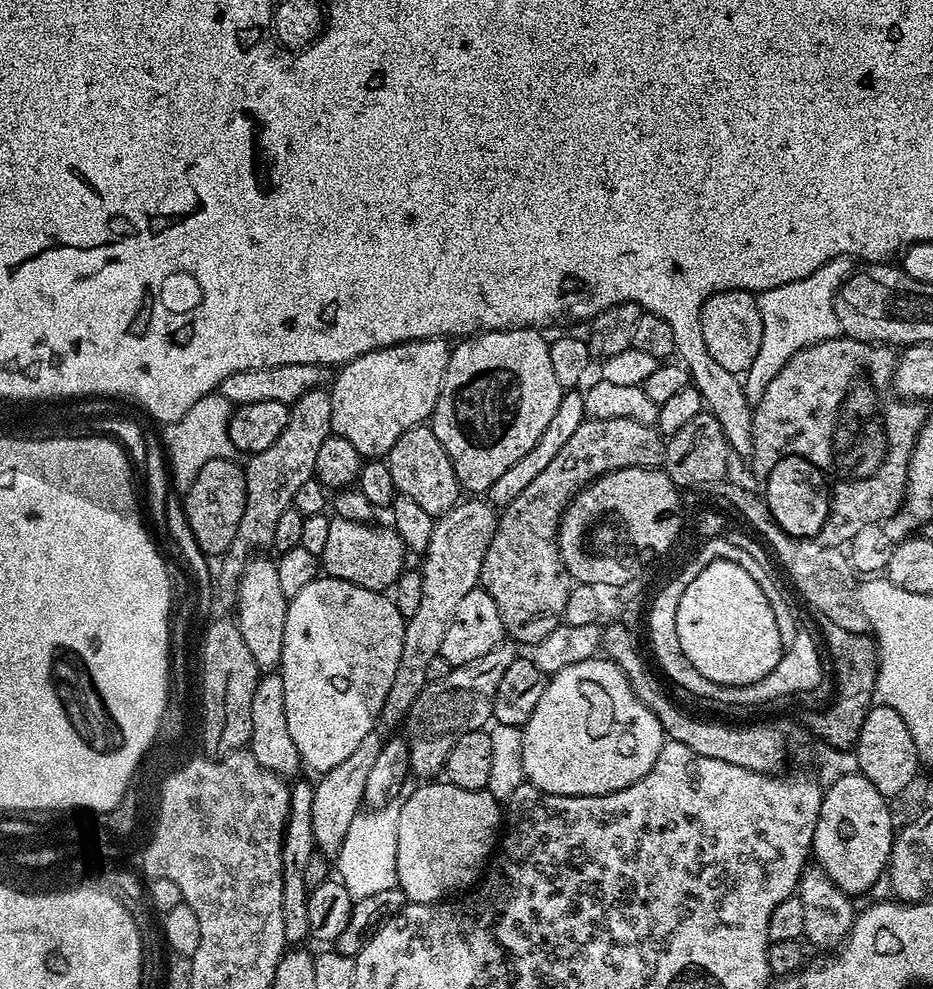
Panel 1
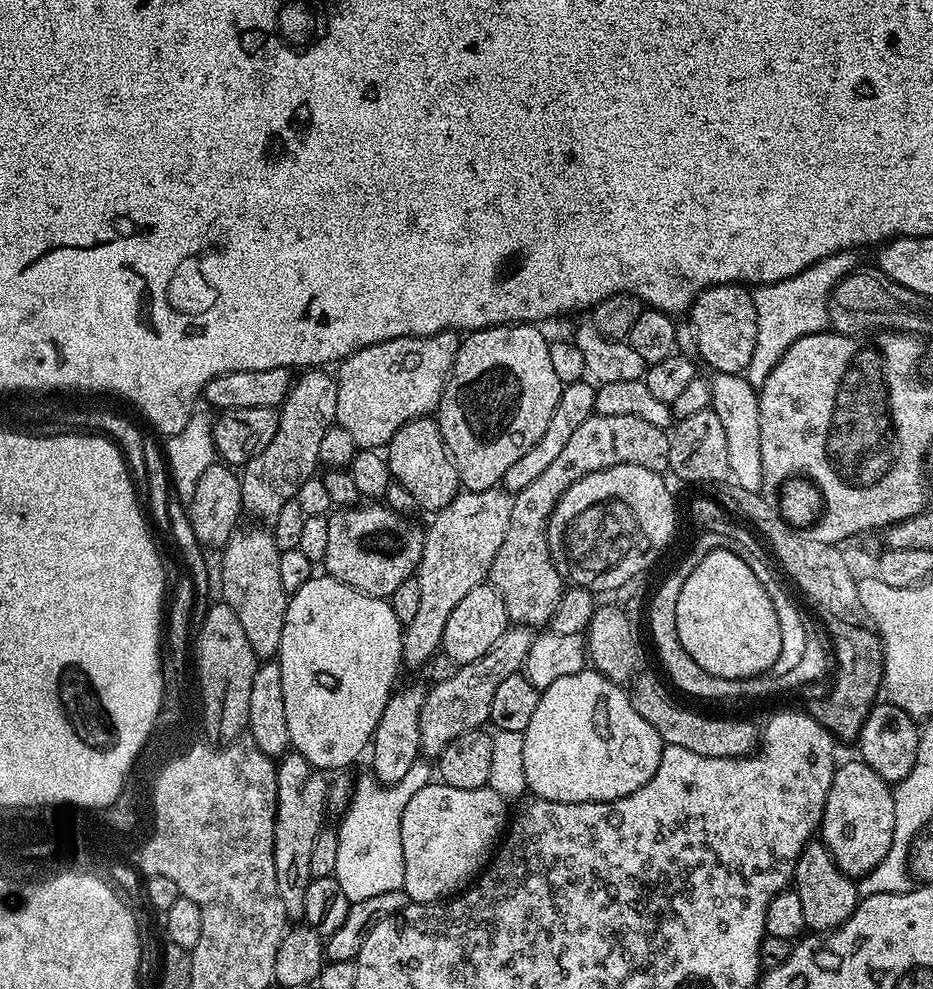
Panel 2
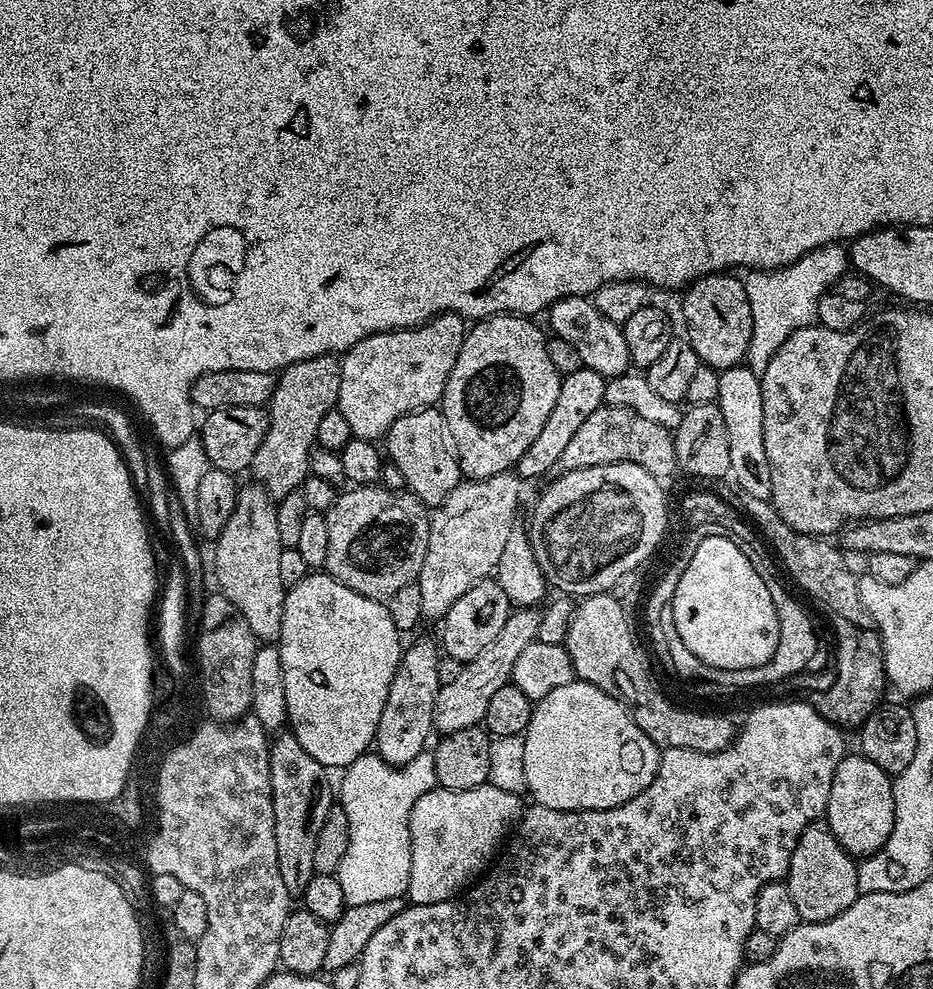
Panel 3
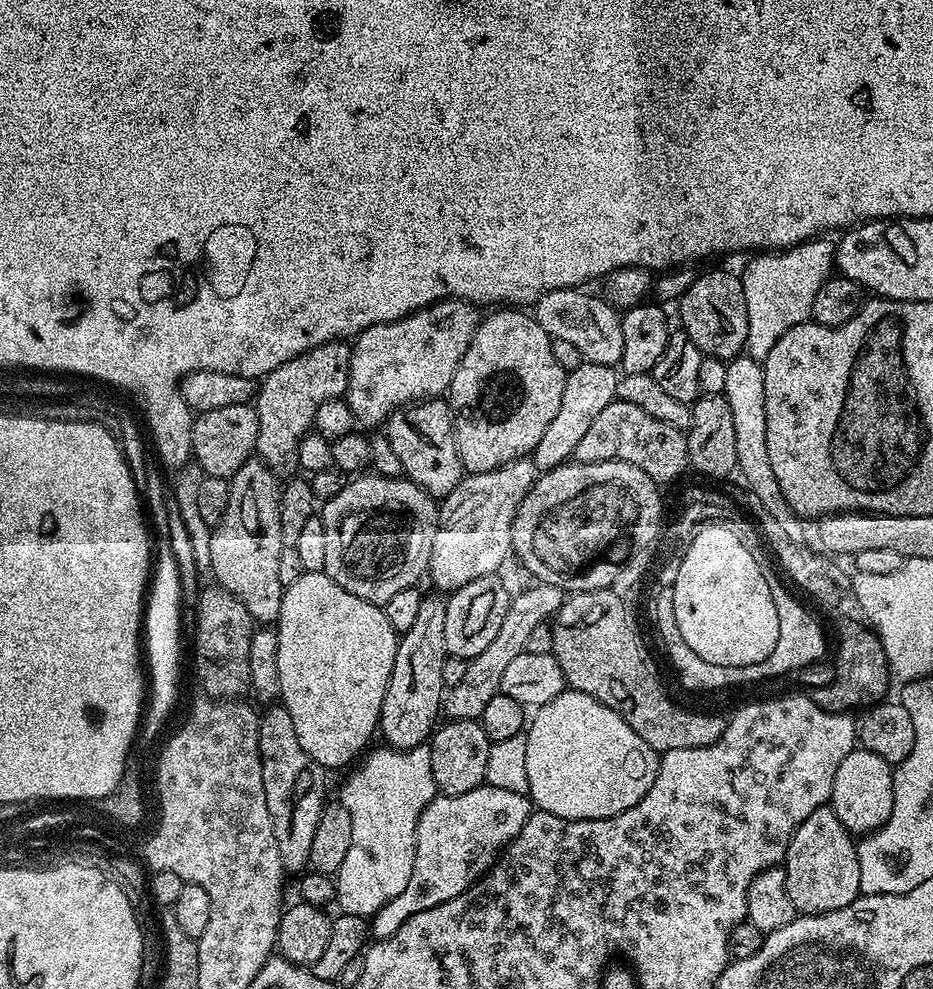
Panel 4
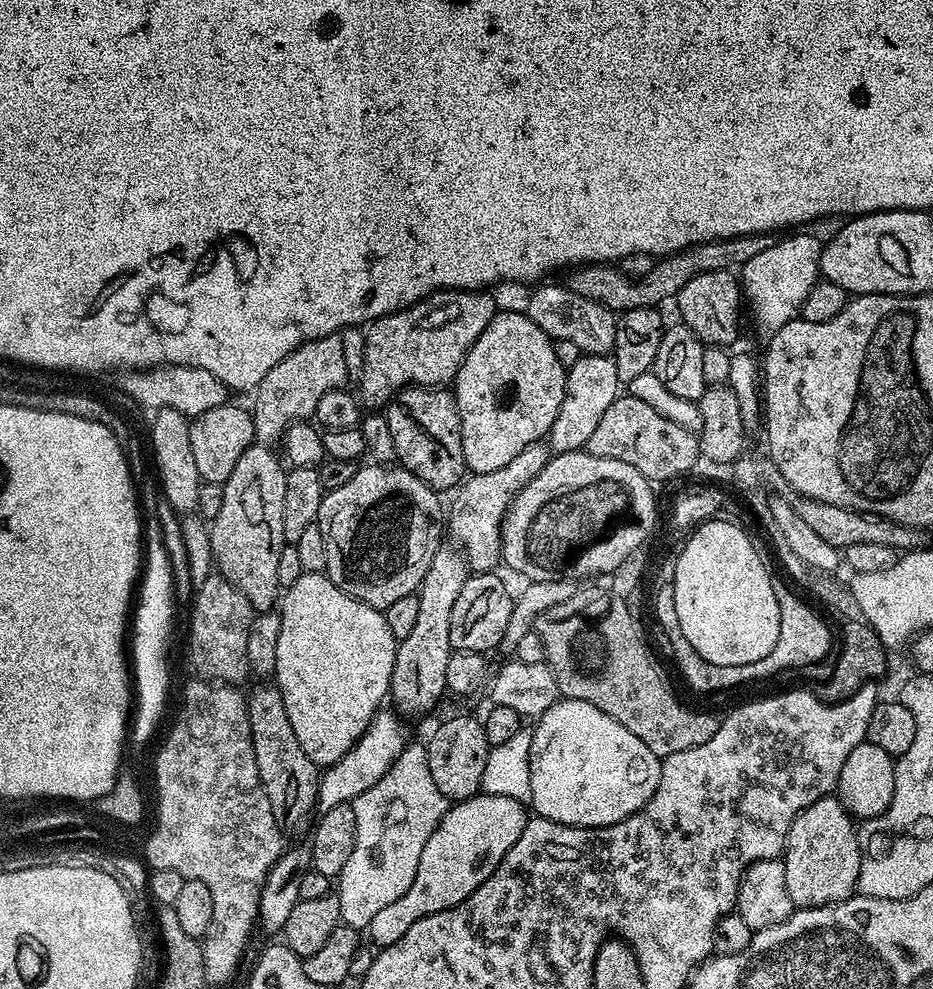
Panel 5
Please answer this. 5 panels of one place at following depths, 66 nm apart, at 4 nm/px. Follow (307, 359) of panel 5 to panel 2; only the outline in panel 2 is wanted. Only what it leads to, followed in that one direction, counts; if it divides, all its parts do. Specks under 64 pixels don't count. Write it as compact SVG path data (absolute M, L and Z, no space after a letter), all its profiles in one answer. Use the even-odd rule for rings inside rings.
M313 366L301 371L295 377L292 389L288 391L288 397L278 409L280 413L278 434L274 434L270 446L266 446L266 450L262 450L262 454L250 458L250 462L243 465L242 471L239 473L240 489L244 499L243 511L245 513L253 512L260 519L257 521L271 522L278 518L278 510L282 510L282 506L286 506L288 500L297 499L301 495L302 489L308 481L317 475L316 468L318 469L320 464L318 442L322 442L326 430L336 424L337 406L338 386L335 375L331 371L320 366Z

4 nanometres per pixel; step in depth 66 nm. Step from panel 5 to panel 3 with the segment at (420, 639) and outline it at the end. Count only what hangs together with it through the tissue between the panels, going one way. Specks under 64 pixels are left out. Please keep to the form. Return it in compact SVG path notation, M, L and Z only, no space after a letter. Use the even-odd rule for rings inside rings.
M416 640L412 645L403 649L400 665L394 674L394 682L390 682L390 694L386 694L386 706L382 706L382 718L378 718L378 730L374 741L375 755L380 756L387 764L393 764L395 768L413 758L418 758L428 747L428 735L433 735L434 702L440 693L440 679L438 678L438 662L441 653L438 644L432 640Z

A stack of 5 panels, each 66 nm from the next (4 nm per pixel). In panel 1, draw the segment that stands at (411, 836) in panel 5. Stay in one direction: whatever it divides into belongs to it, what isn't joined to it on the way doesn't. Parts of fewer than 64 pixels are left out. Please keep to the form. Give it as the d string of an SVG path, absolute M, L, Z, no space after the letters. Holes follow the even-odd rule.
M396 804L384 808L361 810L350 823L350 830L342 841L341 850L334 857L334 868L338 878L350 890L353 901L370 898L382 890L397 887L398 874L398 814Z

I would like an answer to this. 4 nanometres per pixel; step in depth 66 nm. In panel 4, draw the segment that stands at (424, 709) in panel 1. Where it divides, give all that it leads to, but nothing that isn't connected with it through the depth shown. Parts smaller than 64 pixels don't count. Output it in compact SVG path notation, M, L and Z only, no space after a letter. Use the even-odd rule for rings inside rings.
M539 582L533 585L533 588L512 596L510 606L506 610L506 618L502 621L494 642L490 642L490 646L486 646L482 654L468 661L468 669L462 682L458 682L458 686L447 689L446 712L451 719L479 720L482 710L486 710L486 702L490 702L490 698L494 698L500 692L502 674L506 674L506 666L510 666L510 661L518 658L518 654L525 651L524 647L532 631L537 626L549 623L555 617L556 611L563 606L566 599L563 588Z

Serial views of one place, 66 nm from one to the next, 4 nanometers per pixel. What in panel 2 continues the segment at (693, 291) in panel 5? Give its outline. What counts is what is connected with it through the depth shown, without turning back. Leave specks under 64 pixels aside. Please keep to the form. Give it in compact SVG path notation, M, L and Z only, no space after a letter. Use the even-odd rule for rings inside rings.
M719 284L713 288L707 288L696 295L696 301L692 303L690 309L691 316L692 336L696 339L695 355L697 357L700 355L712 367L713 373L725 372L731 376L747 373L750 358L754 354L754 342L758 338L758 318L752 301L752 292L738 284Z

